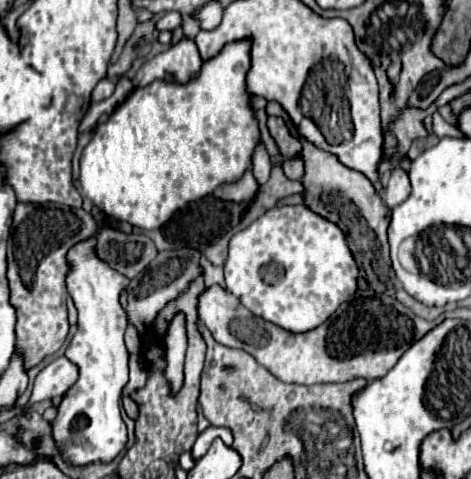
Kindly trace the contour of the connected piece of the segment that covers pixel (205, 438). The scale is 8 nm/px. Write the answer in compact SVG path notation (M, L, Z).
M209 425L205 431L199 433L199 437L197 437L197 441L195 441L193 449L191 449L191 455L193 455L195 461L201 459L201 455L205 455L205 451L211 447L215 437L223 437L225 445L233 443L233 435L231 435L231 431L227 427L213 427L213 425Z

